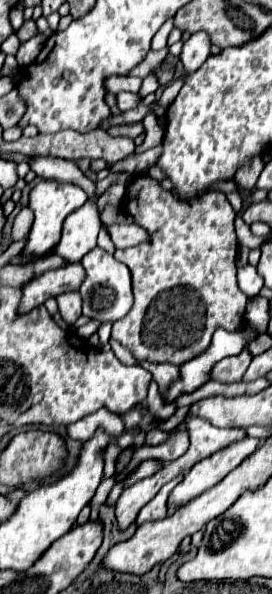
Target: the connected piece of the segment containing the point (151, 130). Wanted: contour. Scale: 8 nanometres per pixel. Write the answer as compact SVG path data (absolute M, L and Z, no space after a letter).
M148 113L142 123L145 127L146 137L143 143L136 147L135 153L141 153L161 144L164 136L164 129L158 124L157 118L153 113Z

